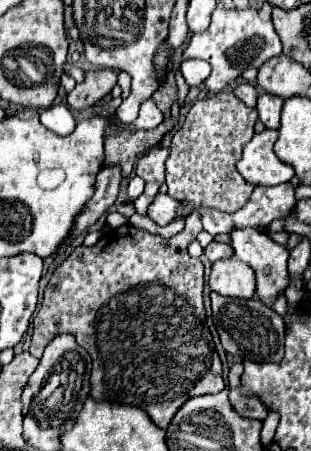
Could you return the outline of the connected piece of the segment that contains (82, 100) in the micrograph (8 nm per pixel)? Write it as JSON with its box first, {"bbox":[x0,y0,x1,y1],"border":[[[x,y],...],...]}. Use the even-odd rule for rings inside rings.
{"bbox":[67,69,117,111],"border":[[[91,69],[87,71],[87,79],[77,83],[77,87],[67,95],[67,103],[71,109],[85,111],[99,103],[111,89],[117,85],[117,73],[111,69]]]}

